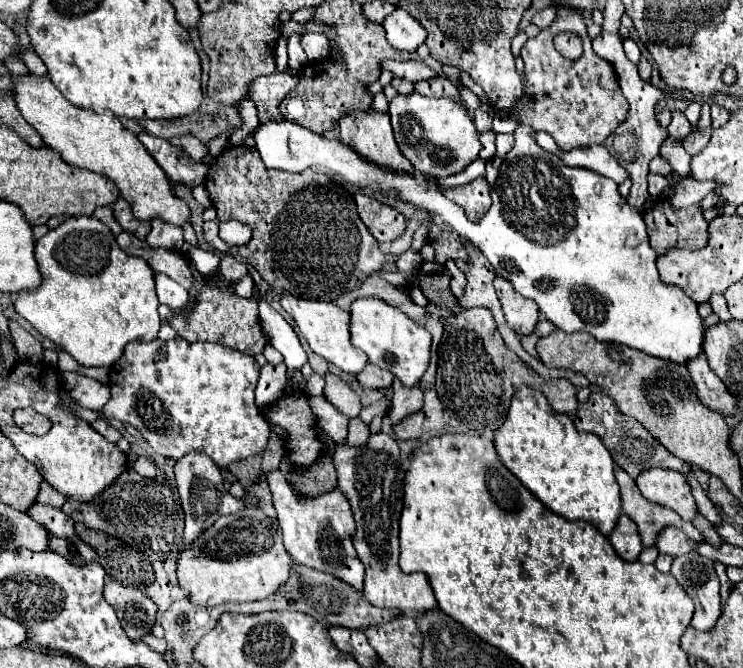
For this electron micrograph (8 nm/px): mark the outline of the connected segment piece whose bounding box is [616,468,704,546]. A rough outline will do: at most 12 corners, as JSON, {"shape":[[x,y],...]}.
{"shape":[[616,470],[622,508],[636,522],[644,546],[666,526],[696,542],[704,536],[670,508],[648,502],[636,482]]}

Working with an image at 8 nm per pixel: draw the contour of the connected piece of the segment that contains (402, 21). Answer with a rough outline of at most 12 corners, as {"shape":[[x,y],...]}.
{"shape":[[402,8],[382,26],[386,40],[416,52],[426,40],[424,26]]}

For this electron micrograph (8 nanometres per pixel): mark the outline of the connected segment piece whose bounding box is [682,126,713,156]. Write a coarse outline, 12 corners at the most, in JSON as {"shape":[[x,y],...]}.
{"shape":[[713,128],[690,133],[682,144],[691,156],[708,144]]}

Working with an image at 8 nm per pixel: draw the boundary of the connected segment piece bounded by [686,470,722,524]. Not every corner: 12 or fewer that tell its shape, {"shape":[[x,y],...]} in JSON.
{"shape":[[694,470],[688,472],[688,480],[700,512],[714,524],[722,522],[714,504],[700,488]]}

